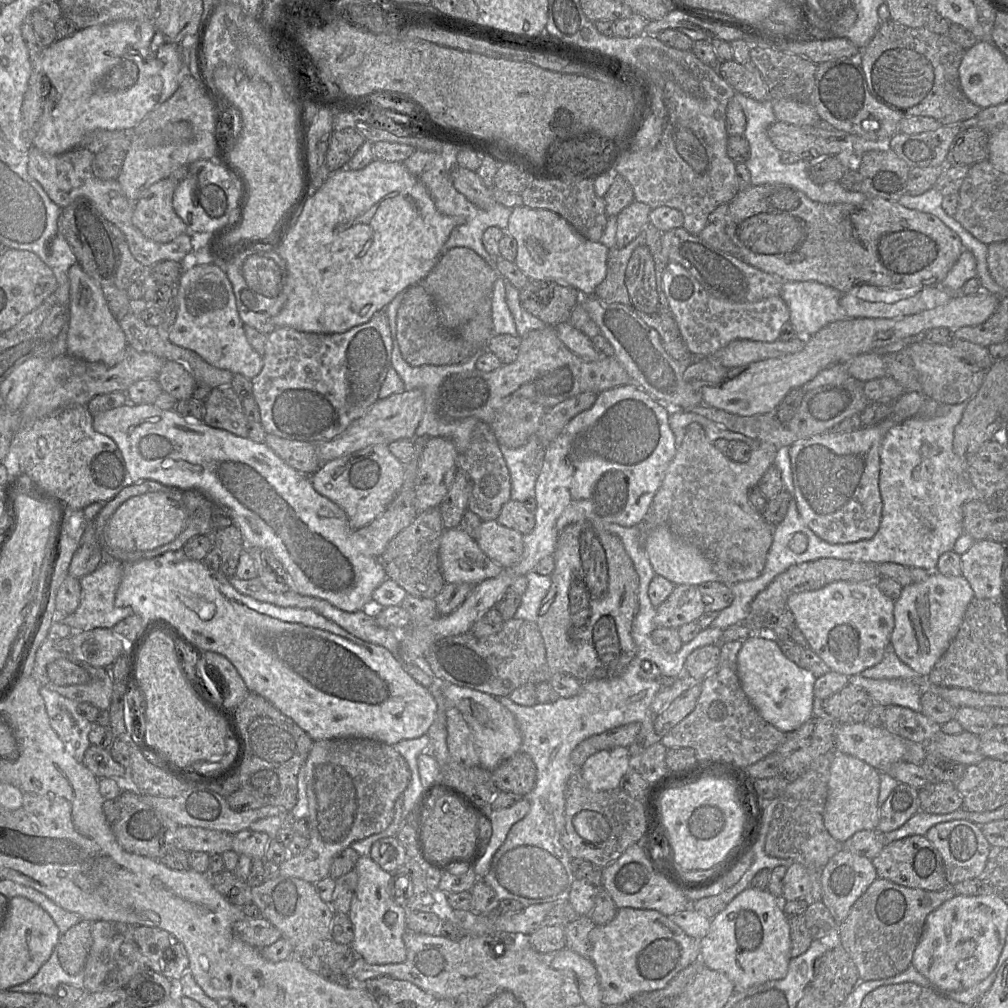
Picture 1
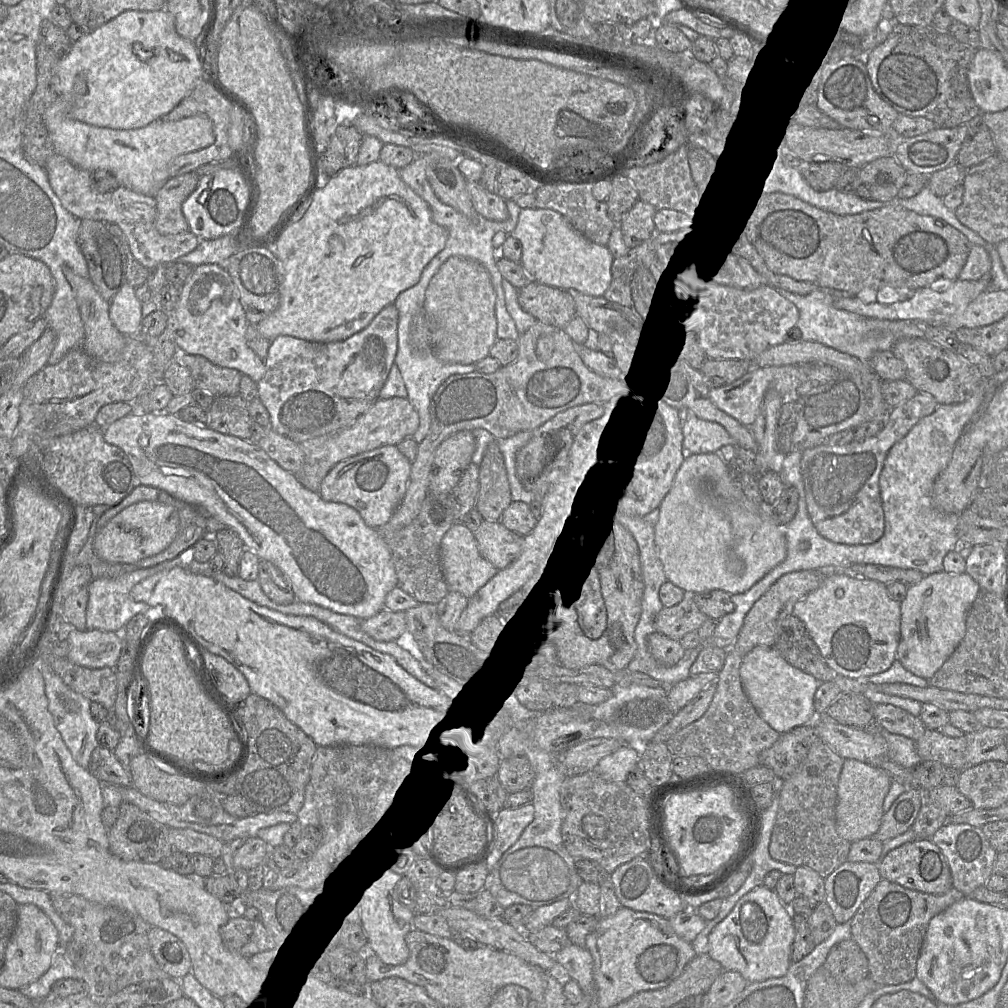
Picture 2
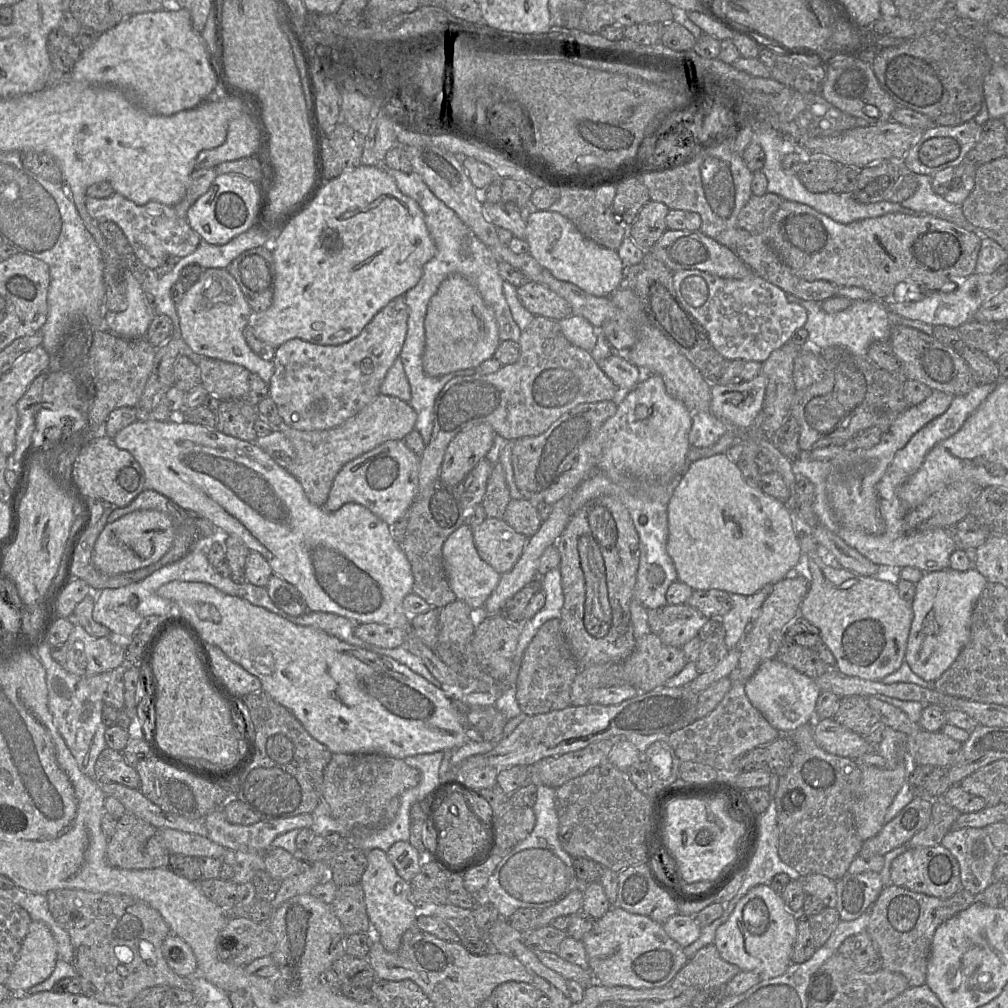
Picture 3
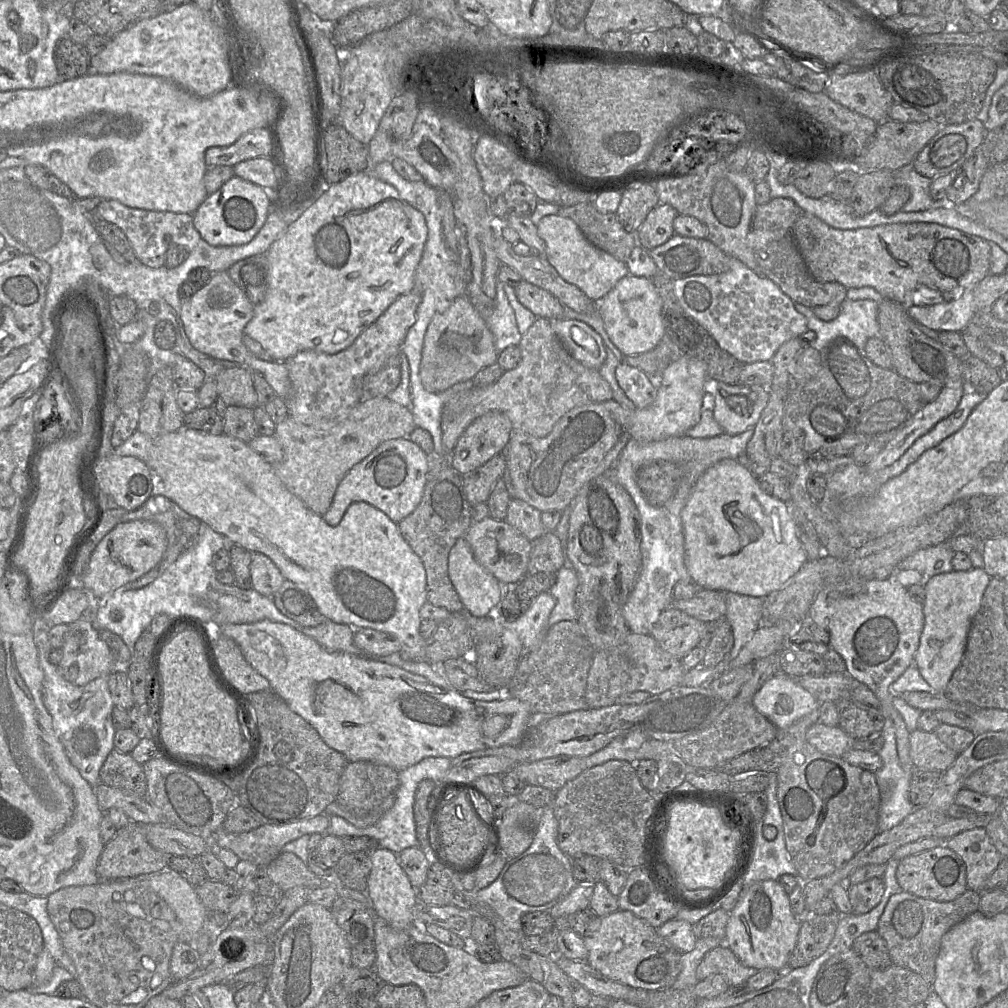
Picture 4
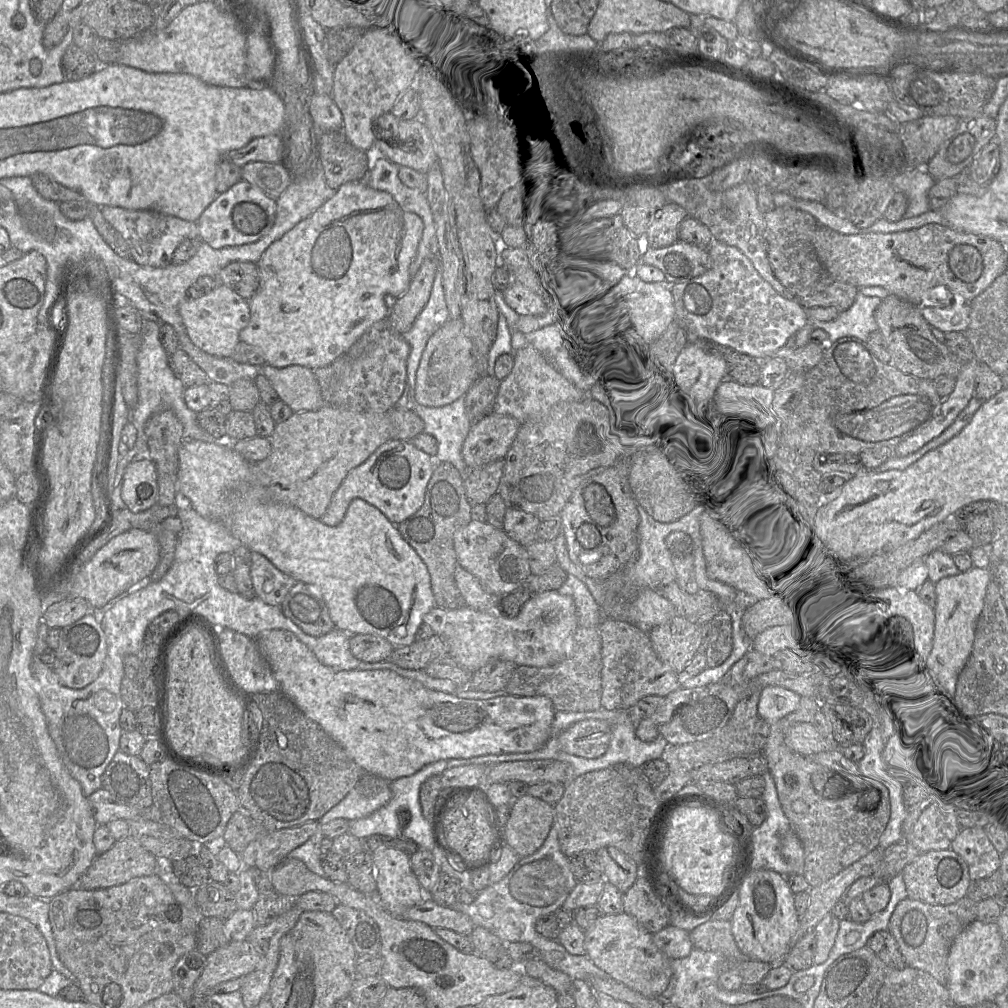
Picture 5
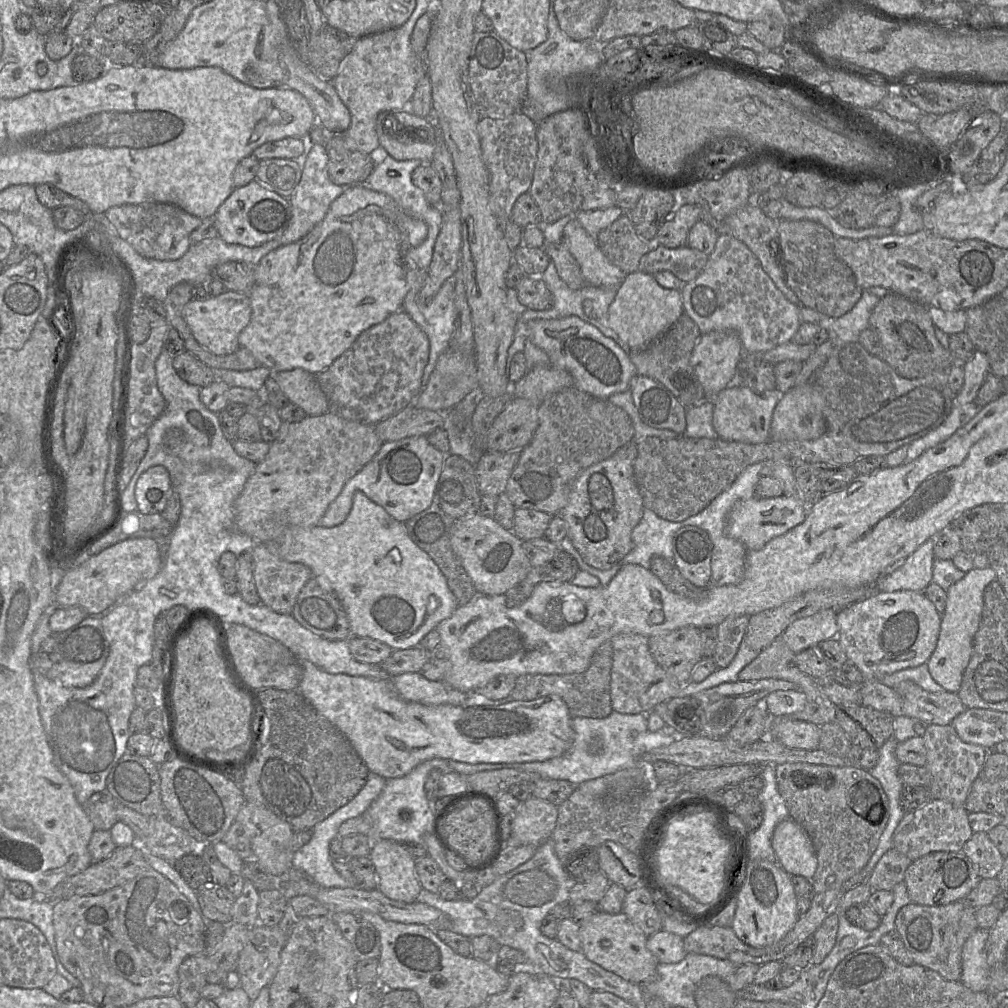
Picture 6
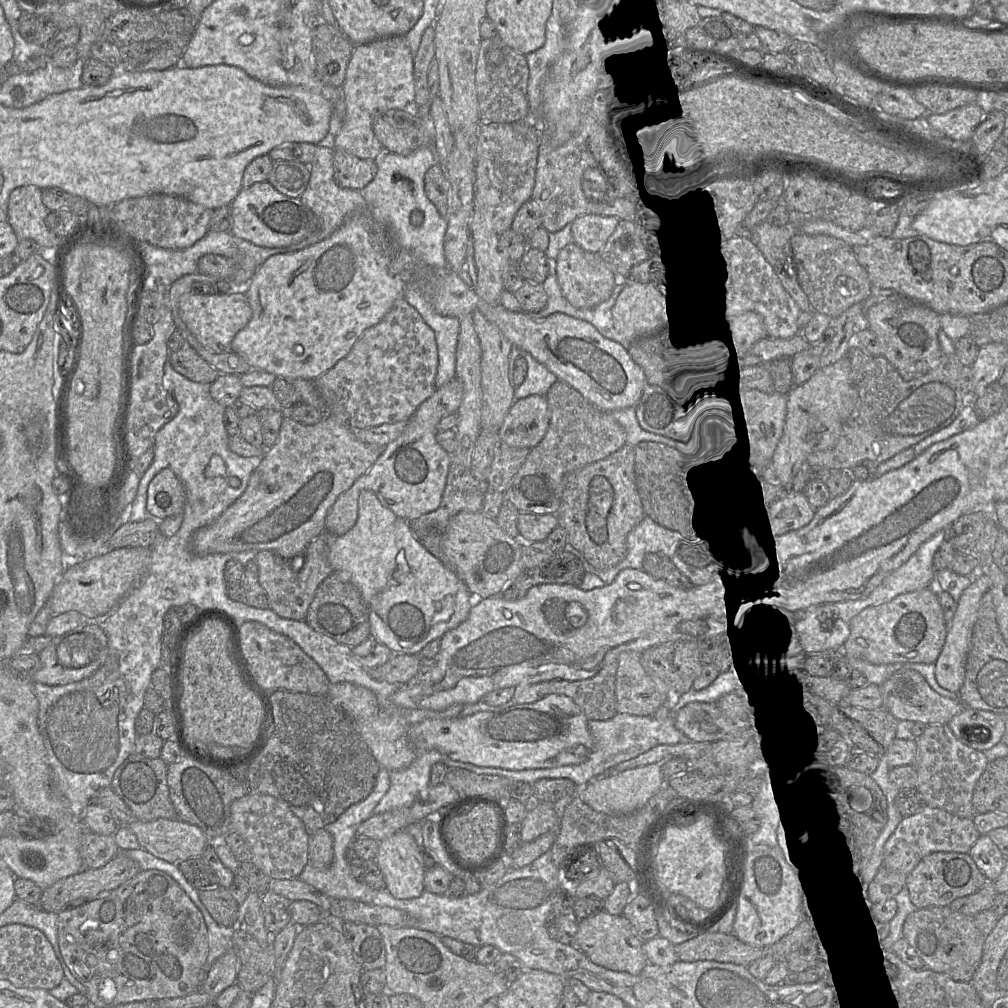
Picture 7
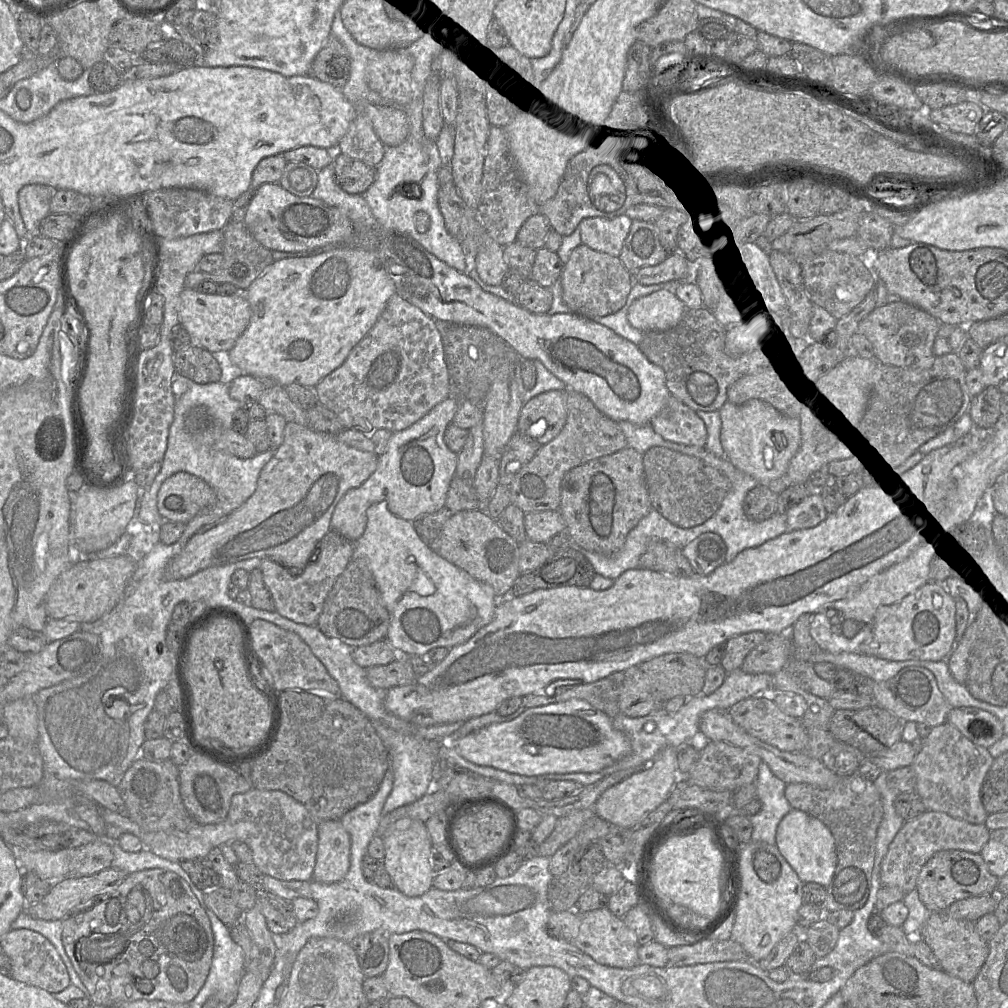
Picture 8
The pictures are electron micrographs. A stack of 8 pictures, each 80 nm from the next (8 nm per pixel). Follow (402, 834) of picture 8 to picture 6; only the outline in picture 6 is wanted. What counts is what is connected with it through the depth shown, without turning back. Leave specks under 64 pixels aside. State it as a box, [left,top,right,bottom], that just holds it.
[368,839,423,904]

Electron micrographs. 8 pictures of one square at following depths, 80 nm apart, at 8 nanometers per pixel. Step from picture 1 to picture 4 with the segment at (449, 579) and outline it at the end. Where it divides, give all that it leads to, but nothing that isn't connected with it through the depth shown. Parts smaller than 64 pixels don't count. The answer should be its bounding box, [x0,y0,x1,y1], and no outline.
[448,536,502,616]

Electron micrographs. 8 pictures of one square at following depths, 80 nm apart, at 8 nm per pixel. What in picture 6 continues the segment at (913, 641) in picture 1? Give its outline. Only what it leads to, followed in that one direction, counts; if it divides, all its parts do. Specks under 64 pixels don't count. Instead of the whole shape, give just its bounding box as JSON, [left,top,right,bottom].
[927,568,996,693]

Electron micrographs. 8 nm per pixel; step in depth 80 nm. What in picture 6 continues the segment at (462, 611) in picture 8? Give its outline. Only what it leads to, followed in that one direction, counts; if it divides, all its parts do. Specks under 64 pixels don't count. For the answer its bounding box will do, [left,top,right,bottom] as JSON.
[265,492,459,650]

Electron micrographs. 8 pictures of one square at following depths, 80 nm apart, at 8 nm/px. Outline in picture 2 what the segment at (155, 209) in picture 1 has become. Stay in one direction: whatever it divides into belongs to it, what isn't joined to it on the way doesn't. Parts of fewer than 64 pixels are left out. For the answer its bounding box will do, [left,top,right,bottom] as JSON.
[156,172,198,235]

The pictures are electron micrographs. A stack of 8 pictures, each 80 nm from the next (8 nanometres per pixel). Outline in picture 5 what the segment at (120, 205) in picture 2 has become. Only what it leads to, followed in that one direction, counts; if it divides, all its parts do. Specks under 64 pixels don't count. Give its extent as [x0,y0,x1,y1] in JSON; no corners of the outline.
[99,206,199,267]

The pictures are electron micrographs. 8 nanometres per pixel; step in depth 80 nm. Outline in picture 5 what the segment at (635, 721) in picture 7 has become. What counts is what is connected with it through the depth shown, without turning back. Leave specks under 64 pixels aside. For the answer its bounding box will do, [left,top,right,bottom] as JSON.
[444,708,669,777]

